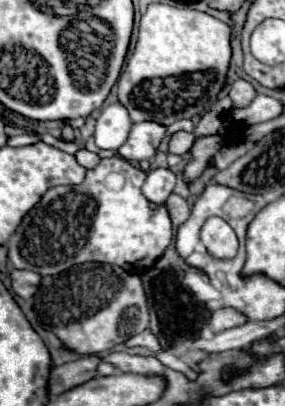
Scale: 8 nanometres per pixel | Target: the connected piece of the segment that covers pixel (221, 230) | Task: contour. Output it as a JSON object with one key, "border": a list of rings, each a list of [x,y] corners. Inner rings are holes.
{"border":[[[210,217],[200,233],[202,245],[212,257],[234,257],[238,253],[238,237],[230,225],[220,217]]]}

